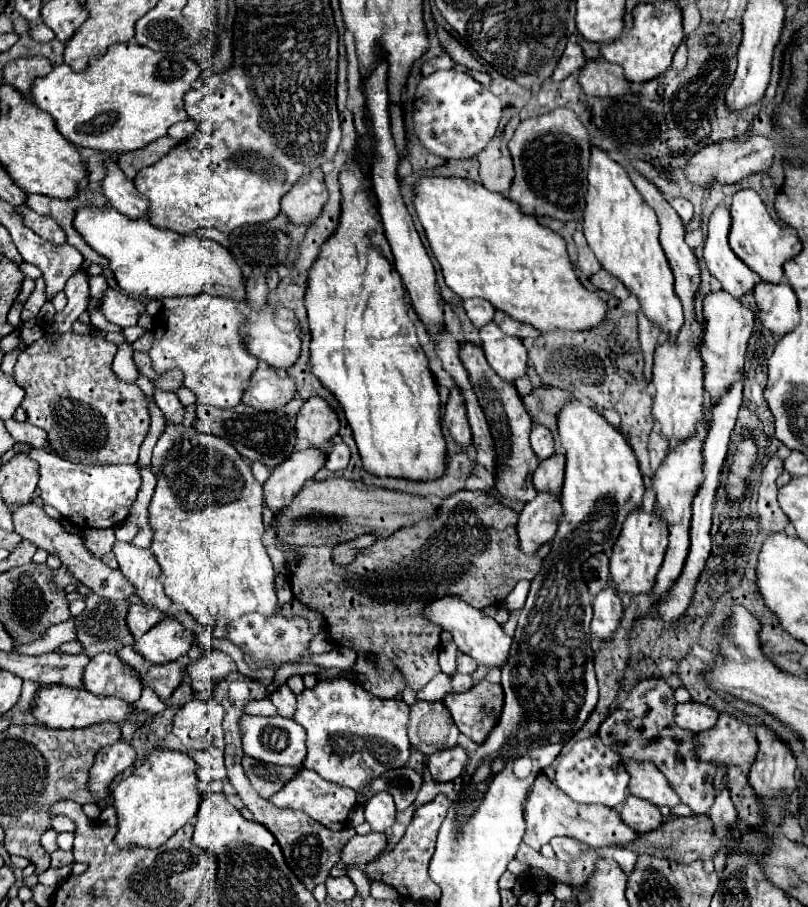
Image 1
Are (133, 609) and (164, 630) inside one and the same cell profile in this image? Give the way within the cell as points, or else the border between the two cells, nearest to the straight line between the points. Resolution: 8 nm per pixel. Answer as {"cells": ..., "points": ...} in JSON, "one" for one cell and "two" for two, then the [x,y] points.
{"cells":"two","points":[[134,641],[140,640],[150,628],[153,628],[153,625],[157,624],[157,621],[163,620],[166,614]]}

